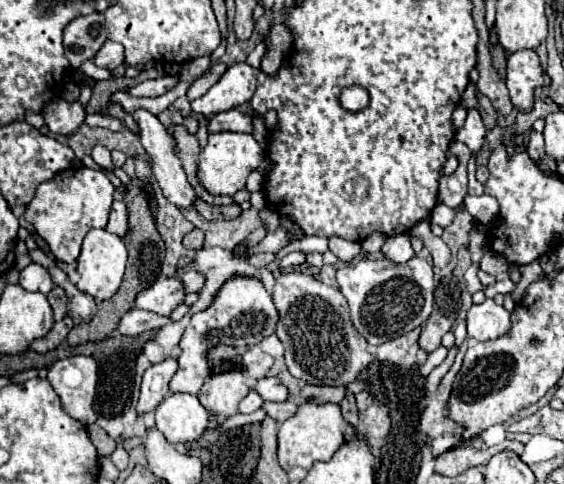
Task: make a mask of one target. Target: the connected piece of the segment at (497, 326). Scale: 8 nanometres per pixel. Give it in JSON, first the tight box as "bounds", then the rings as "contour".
{"bounds":[466,298,510,340],"contour":[[[486,298],[482,304],[472,304],[466,312],[468,338],[474,340],[494,340],[510,330],[510,312]]]}

